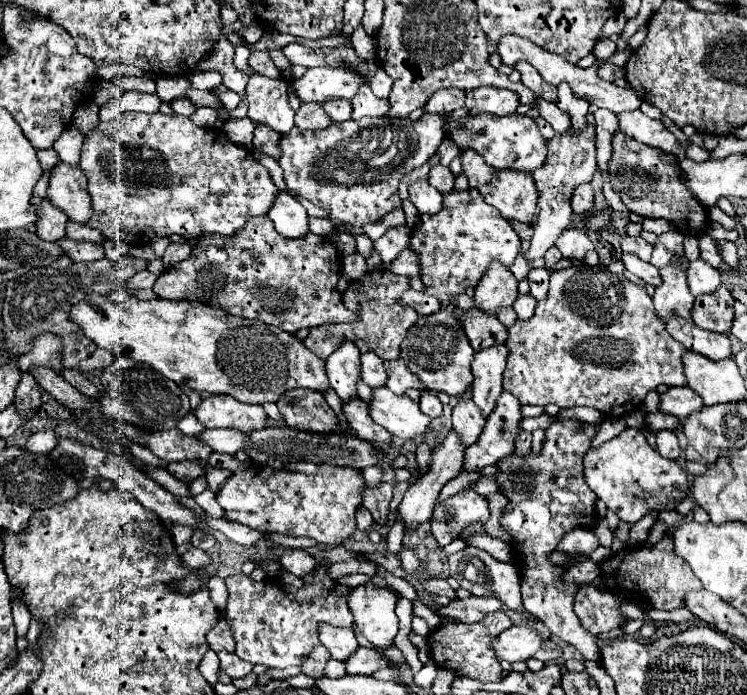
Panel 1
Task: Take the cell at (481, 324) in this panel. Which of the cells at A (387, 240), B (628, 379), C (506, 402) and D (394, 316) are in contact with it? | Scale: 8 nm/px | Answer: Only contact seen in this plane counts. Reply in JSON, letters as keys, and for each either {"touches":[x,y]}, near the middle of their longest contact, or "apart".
{"A":"apart","B":{"touches":[507,335]},"C":"apart","D":"apart"}

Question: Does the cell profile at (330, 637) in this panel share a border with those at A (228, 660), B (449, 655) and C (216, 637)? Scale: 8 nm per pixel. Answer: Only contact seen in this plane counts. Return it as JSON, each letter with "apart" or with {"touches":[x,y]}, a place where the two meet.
{"A":"apart","B":"apart","C":"apart"}

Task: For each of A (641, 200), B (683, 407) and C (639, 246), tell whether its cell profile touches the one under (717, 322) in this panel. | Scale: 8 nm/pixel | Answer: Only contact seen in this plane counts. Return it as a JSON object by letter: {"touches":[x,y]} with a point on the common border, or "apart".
{"A":"apart","B":"apart","C":"apart"}

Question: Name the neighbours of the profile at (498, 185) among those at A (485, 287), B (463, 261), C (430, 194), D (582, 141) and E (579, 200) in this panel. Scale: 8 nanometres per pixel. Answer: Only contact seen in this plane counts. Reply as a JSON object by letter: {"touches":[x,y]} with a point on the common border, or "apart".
{"A":"apart","B":{"touches":[490,204]},"C":"apart","D":{"touches":[538,196]},"E":"apart"}

